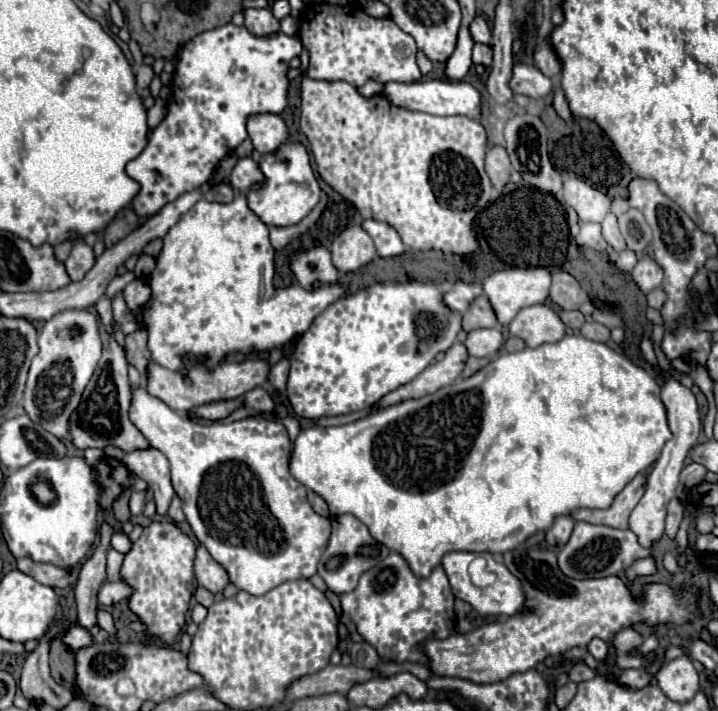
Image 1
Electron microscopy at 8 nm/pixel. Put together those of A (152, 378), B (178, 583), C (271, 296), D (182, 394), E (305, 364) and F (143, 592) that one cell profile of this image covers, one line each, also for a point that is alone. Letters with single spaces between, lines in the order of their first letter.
A D
B F
C
E

